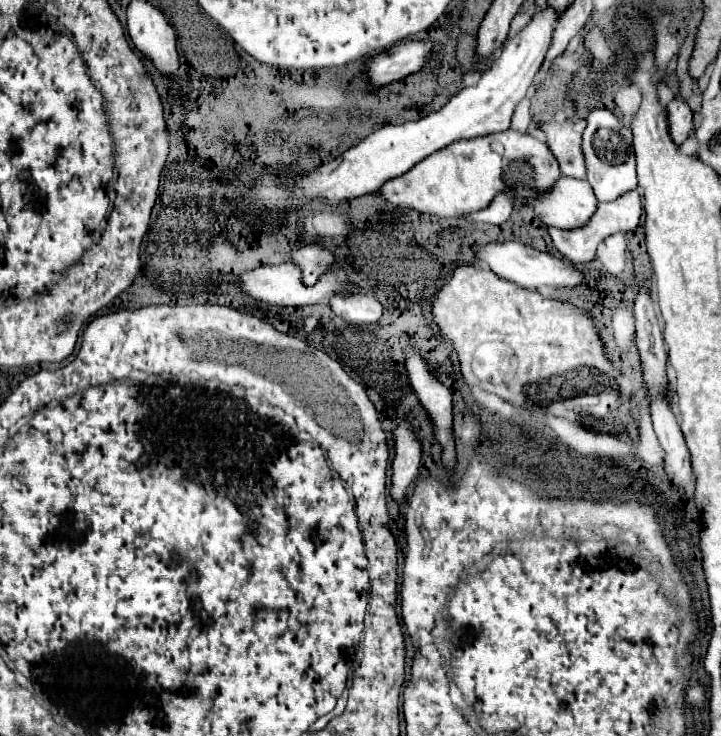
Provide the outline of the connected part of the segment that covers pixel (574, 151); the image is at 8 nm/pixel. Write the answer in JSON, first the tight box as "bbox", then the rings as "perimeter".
{"bbox":[541,121,585,179],"perimeter":[[[565,121],[541,123],[541,129],[547,135],[547,145],[559,161],[561,173],[575,179],[585,179],[585,157],[581,153],[581,135],[585,121]]]}

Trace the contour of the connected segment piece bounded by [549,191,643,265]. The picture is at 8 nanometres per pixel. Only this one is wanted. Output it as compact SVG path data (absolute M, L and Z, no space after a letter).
M629 191L625 193L623 197L615 199L615 201L609 201L609 203L599 203L595 215L591 217L591 221L581 227L581 229L571 229L571 231L563 231L563 229L555 229L555 227L549 227L549 235L553 239L553 245L555 249L571 263L575 265L583 265L583 263L589 263L595 259L595 251L597 251L597 245L607 239L609 235L613 233L627 233L627 231L633 231L637 225L639 225L639 217L641 217L641 211L643 211L643 205L641 205L641 197L637 191Z

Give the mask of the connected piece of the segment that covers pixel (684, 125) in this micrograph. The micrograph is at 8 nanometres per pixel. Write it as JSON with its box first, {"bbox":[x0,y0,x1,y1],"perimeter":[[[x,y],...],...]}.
{"bbox":[667,99,693,145],"perimeter":[[[675,99],[667,105],[667,123],[669,123],[669,135],[671,139],[681,145],[689,131],[693,129],[693,111],[689,109],[687,103]]]}

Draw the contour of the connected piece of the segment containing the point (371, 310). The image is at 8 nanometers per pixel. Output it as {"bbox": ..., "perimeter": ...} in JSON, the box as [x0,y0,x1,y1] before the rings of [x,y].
{"bbox":[331,291,383,325],"perimeter":[[[363,291],[349,297],[341,297],[341,295],[331,297],[331,309],[337,317],[357,325],[377,323],[383,313],[381,303],[371,293],[363,293]]]}

